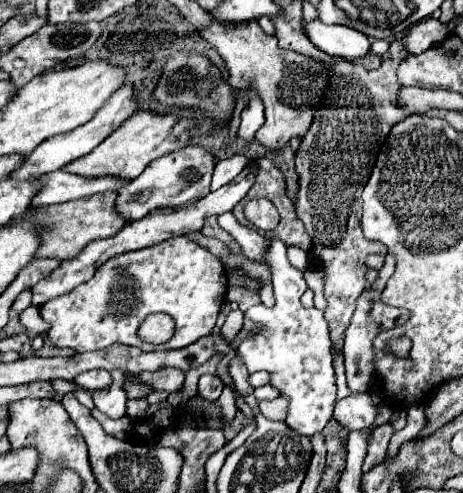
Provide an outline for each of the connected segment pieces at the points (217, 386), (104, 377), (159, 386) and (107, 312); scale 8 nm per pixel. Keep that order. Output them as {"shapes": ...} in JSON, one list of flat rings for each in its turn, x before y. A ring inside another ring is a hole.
{"shapes":[[[203,375,199,379,199,395,201,397,219,397,223,387,225,387,225,383,221,381,219,375]],[[93,369,93,371,77,375,75,383,79,383,83,389,89,389,89,391,107,389,107,385,111,385,111,373,103,369]],[[163,369,163,371,144,371,137,375,141,380,155,385,155,391,167,391,167,393,179,393,183,389,185,373,179,369]],[[173,237,153,247,131,251,109,259,95,277,75,291,47,301,39,313,51,323,49,339,57,347,71,347,77,353,105,349,113,343,133,345,141,351,183,349,209,335,225,301,227,275,223,263,205,247,187,237],[149,313,167,313,175,319,177,331,165,345,151,345,137,337,139,323]]]}

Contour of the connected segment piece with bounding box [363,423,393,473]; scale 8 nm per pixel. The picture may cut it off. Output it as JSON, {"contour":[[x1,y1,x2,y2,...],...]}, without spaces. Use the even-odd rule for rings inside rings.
{"contour":[[389,423,377,427,369,439,367,439,367,455,365,455,365,461,363,461,363,473,367,473,371,467,383,463,385,455,387,455,387,445,389,445,389,439,393,435,393,427]]}

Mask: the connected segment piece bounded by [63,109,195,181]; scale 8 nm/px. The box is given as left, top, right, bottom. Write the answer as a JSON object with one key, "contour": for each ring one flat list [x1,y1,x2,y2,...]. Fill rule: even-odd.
{"contour":[[189,109,175,111,169,115,139,111,139,113,131,115,123,123,121,129,115,129,115,133,111,133,111,137,107,137,107,141,101,141,95,151,71,161,71,165,65,165,63,169,67,169,67,173,79,173,81,177,107,175,107,177,127,177,127,181,131,181,131,179,139,177,153,159,157,159,165,153,177,151,189,143,187,127,193,129,193,123,189,123,189,117,195,117,195,113]]}

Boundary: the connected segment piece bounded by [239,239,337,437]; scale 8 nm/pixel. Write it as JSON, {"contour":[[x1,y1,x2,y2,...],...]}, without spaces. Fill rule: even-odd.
{"contour":[[279,239,269,241,271,245,265,255,265,263,273,273,273,291,277,303,271,309,256,305,245,312,247,319,255,323,255,331,251,331,249,337,241,341,239,357,245,361,249,373,269,373,269,385,273,385,289,399,289,413,285,419,287,427,305,437,311,437,313,433,321,431,333,417,337,387,335,371,331,365,331,337,323,311,317,307,305,309,301,305,301,295,307,291,303,271,291,267,285,255,285,245]]}

